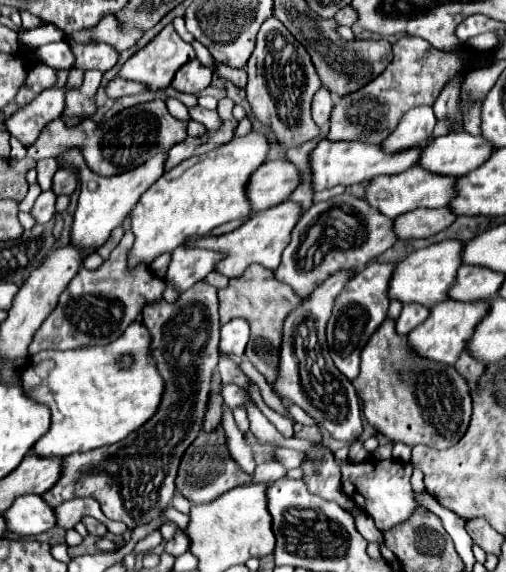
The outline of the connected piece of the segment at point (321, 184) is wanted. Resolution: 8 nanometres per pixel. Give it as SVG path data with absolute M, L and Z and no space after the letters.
M319 141L315 149L309 153L309 167L313 173L313 189L323 191L331 189L335 185L353 185L353 183L363 183L369 181L377 175L395 175L401 173L409 167L413 167L419 159L419 149L387 155L381 151L381 145L365 143L365 141Z

